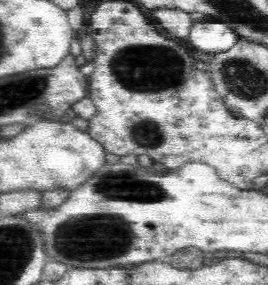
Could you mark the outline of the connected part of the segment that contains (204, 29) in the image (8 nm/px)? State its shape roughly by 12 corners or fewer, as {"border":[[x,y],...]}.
{"border":[[195,16],[187,38],[208,57],[238,39],[223,21]]}

